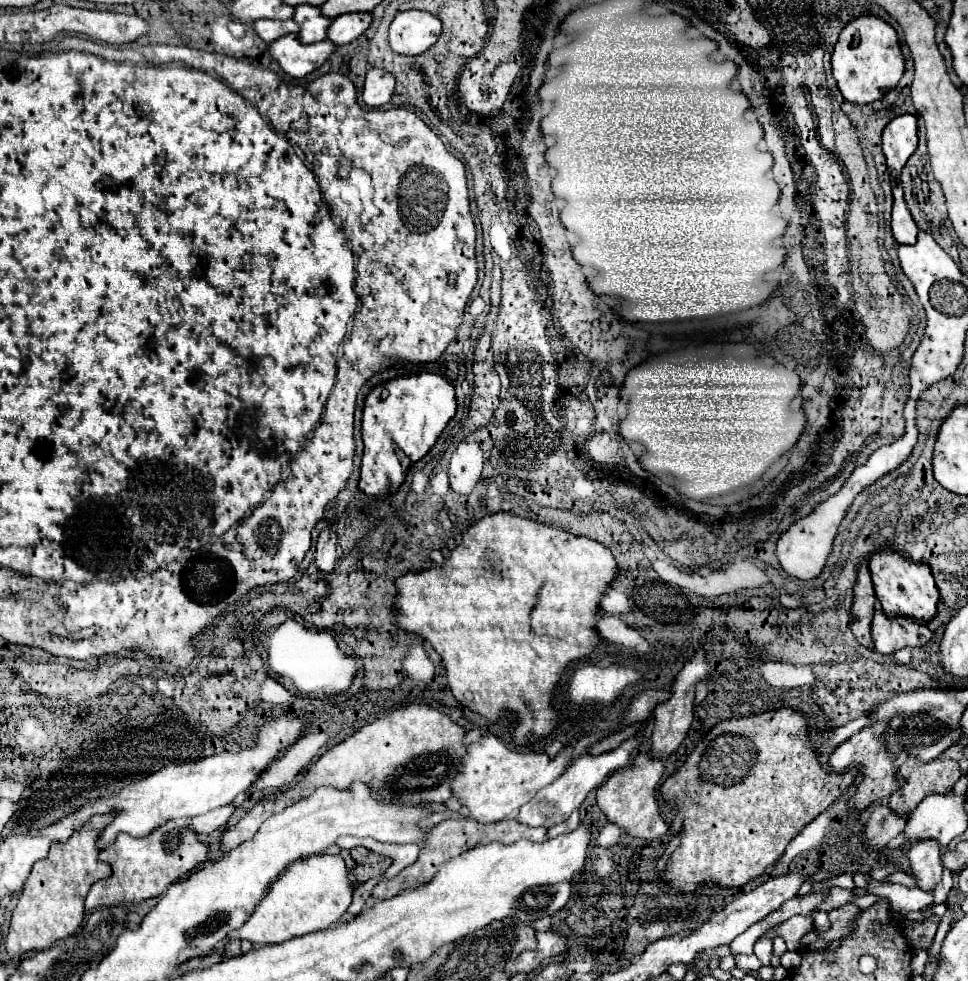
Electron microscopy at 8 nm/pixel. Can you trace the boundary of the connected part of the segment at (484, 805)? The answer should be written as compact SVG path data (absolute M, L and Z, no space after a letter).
M488 734L482 740L474 742L468 746L468 754L464 756L464 770L462 774L458 774L452 780L452 792L462 800L464 806L474 808L474 818L482 824L488 822L498 822L498 820L506 820L510 816L516 816L518 810L544 786L548 786L550 782L554 782L568 766L570 758L572 758L572 750L574 744L566 744L556 758L550 758L548 754L536 754L536 752L518 752L518 750L510 750L504 740L496 734Z

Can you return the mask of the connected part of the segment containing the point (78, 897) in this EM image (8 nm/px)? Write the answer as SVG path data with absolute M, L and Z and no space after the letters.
M116 812L94 814L92 818L88 818L88 822L84 822L80 832L72 834L68 842L56 842L56 846L50 848L48 858L32 866L24 890L20 892L20 900L12 912L10 930L6 936L6 950L10 958L20 958L30 950L44 950L56 940L68 938L78 932L84 922L84 900L90 886L96 880L108 878L112 874L112 868L106 862L98 860L100 848L96 846L96 842L100 840L100 830L104 830L104 826L112 822L114 816Z

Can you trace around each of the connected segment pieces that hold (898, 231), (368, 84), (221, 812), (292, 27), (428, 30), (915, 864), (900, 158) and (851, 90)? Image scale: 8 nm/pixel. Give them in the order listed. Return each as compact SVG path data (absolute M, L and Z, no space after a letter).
M894 192L894 208L892 208L892 234L898 244L914 244L918 228L906 208L902 192Z
M370 68L366 72L366 80L364 80L364 92L362 98L368 106L376 108L382 104L390 102L390 96L394 92L394 76L382 68Z
M222 806L222 808L216 808L216 810L208 812L208 814L194 816L190 828L192 828L196 834L212 834L212 832L216 832L216 830L222 830L234 810L236 810L234 806Z
M256 20L254 30L264 42L274 42L286 34L298 32L300 28L294 20Z
M398 12L390 24L390 48L396 54L418 56L426 52L440 36L442 24L430 12Z
M916 840L908 850L912 874L922 890L932 890L942 878L940 848L938 840Z
M902 114L902 116L896 116L892 122L888 122L888 126L882 132L884 156L890 168L898 168L896 176L900 176L902 166L918 146L916 130L918 130L916 116Z
M874 16L852 20L842 32L832 52L832 74L842 96L852 104L870 104L896 88L904 74L904 56L892 26Z

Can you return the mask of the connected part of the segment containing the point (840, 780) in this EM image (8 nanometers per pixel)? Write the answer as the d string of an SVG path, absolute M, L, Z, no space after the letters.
M780 708L780 710L768 710L768 712L760 712L760 714L752 714L752 716L742 716L742 718L732 718L732 720L724 720L718 722L694 748L694 752L686 758L686 762L678 768L676 774L672 774L664 784L662 784L662 794L664 798L670 800L672 806L676 806L678 810L682 810L684 814L684 832L682 832L682 840L680 846L670 854L670 860L666 864L664 870L664 880L672 882L674 890L682 890L682 892L694 892L700 884L704 882L716 882L720 886L742 886L746 882L750 882L752 878L758 878L764 874L764 870L768 866L772 866L786 850L786 846L790 844L792 838L796 838L802 828L806 824L810 824L820 812L824 812L836 798L842 796L842 792L854 784L858 776L858 770L844 770L844 772L826 772L822 770L816 752L812 750L810 744L810 734L808 734L808 724L804 720L804 716L792 708Z

